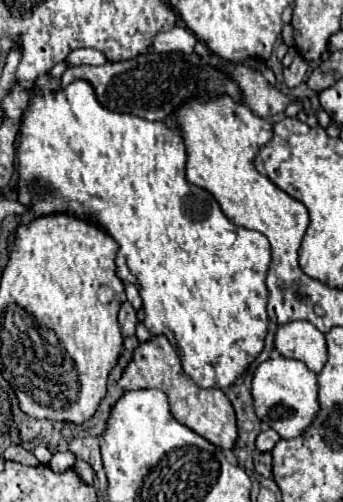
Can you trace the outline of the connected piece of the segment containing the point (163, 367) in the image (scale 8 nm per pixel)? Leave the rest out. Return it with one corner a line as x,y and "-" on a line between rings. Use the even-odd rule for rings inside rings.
165,335
151,337
149,341
141,343
135,349
133,361
127,365
127,369
123,371
123,375
119,379
119,387
125,391
161,389
167,393
169,405
171,405
171,415
179,423
187,425
197,435
211,441
215,447
233,449
237,443
239,433
237,433
237,421
235,421
235,411
233,411
231,401
227,399
227,395
221,389
217,389
217,387
215,389
201,389
191,377
187,377
181,367
181,361
179,361
175,347
169,343
169,339

